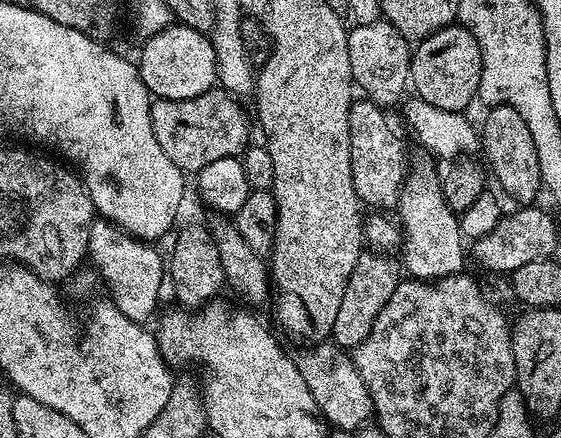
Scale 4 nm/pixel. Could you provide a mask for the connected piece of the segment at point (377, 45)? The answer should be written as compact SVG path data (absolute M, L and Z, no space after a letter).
M377 19L368 24L355 24L348 31L349 66L351 79L366 96L380 106L395 104L404 99L403 91L408 91L411 78L412 45L389 21Z

